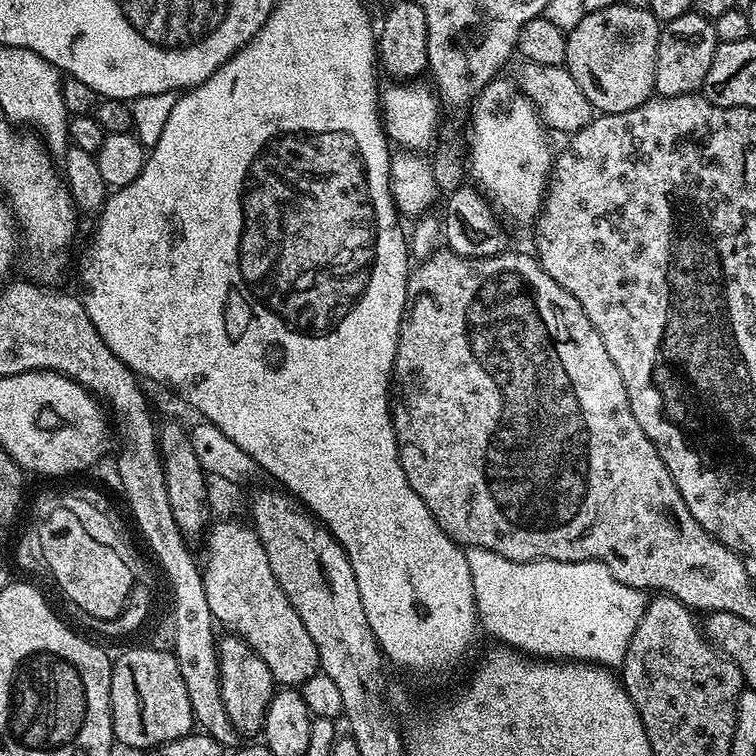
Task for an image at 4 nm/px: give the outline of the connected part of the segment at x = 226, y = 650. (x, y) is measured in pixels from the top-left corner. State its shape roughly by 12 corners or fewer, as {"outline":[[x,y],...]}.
{"outline":[[241,636],[218,640],[220,697],[237,733],[259,733],[270,666]]}

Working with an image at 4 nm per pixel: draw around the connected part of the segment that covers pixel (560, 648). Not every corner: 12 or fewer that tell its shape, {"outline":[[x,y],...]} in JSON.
{"outline":[[468,548],[479,627],[619,669],[646,596],[604,564]]}

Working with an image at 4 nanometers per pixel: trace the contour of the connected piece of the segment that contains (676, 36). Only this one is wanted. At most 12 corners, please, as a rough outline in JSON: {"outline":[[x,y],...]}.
{"outline":[[695,10],[667,21],[658,38],[655,91],[703,89],[717,43]]}

